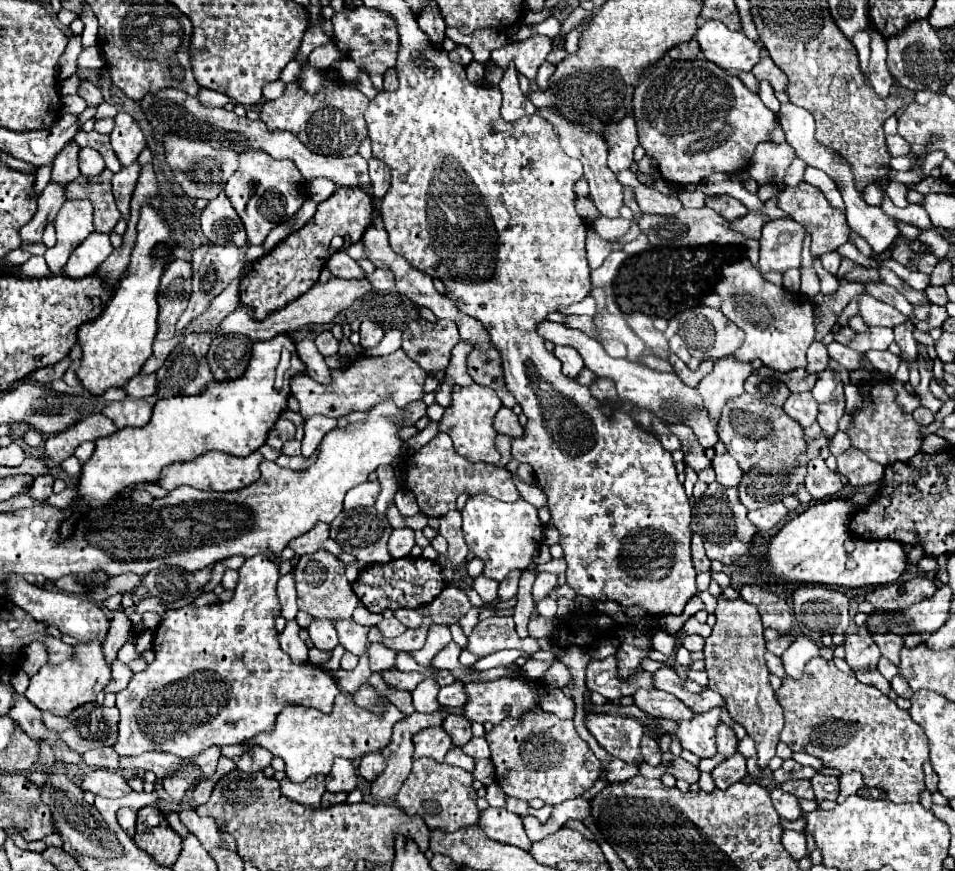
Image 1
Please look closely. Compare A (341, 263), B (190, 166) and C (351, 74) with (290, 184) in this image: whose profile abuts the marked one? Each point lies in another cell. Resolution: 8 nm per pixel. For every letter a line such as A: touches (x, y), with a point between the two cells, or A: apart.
A: apart
B: touches (232, 173)
C: apart

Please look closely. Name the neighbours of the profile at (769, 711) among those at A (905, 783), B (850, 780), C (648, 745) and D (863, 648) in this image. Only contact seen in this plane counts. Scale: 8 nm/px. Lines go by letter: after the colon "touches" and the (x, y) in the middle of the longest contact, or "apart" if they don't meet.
A: touches (782, 712)
B: apart
C: apart
D: apart

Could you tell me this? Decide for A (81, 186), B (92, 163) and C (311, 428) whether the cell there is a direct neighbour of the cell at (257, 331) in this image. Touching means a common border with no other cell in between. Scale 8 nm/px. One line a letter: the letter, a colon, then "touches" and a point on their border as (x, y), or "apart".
A: apart
B: apart
C: apart

